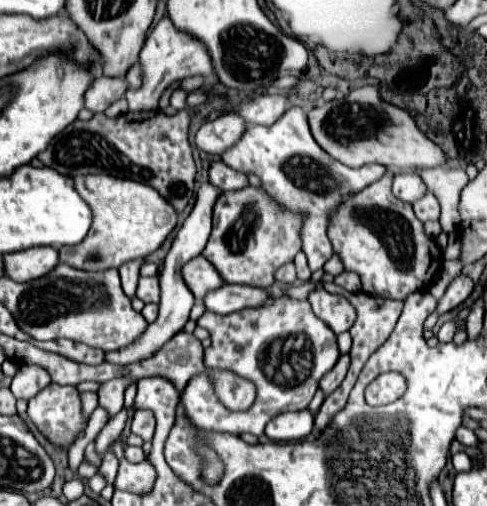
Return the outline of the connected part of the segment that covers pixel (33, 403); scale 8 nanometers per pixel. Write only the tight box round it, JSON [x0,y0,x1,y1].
[29,384,85,446]

